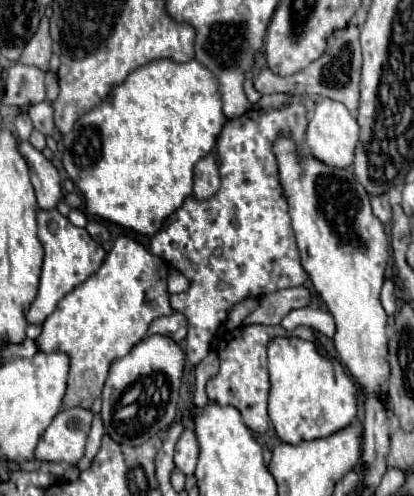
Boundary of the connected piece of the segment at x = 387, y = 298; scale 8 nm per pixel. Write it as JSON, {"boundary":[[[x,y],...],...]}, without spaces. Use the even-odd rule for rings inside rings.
{"boundary":[[[386,280],[384,282],[384,288],[382,288],[382,306],[388,316],[394,315],[394,310],[396,310],[396,302],[394,302],[394,284],[392,280]]]}

